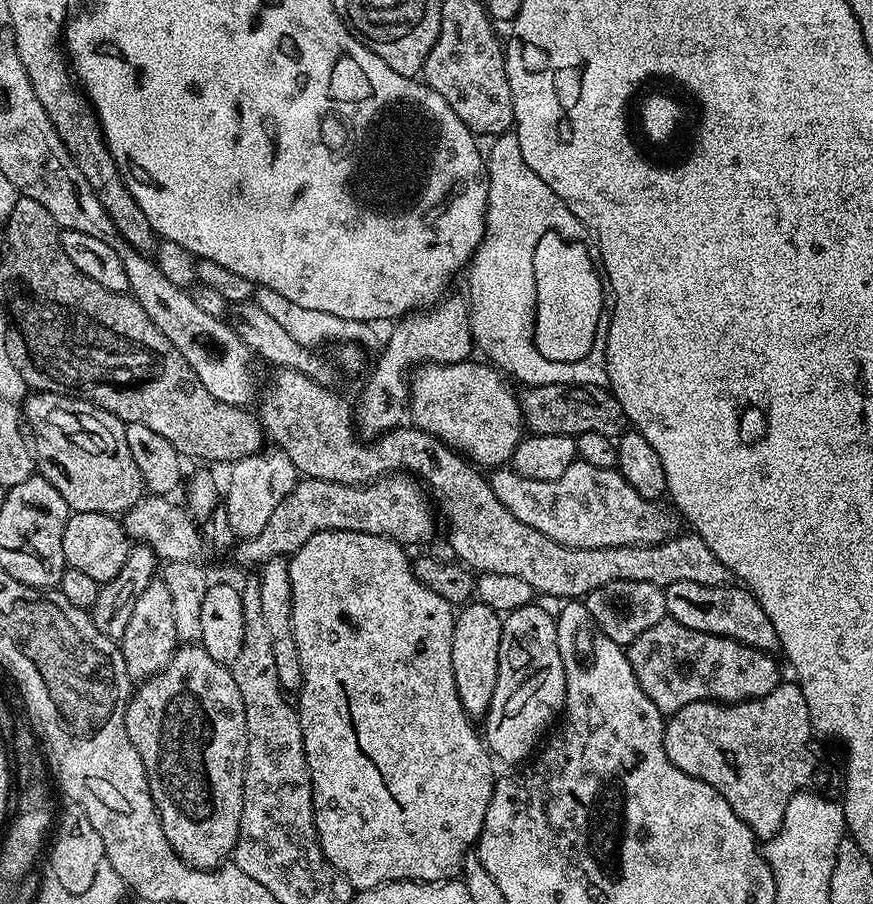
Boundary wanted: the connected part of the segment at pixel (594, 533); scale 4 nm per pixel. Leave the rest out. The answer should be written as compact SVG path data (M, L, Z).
M577 458L562 474L550 482L522 478L511 467L493 471L490 483L498 502L526 526L534 526L546 538L571 548L610 548L661 544L681 531L682 520L675 508L663 499L647 500L622 478L616 468L598 470Z

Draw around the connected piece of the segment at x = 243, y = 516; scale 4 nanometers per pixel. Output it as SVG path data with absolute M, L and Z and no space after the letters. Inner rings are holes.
M261 450L255 452L253 456L247 456L241 460L235 461L231 465L232 477L228 480L228 497L223 497L222 507L226 510L226 514L230 518L230 526L234 530L234 534L240 540L249 540L258 534L262 534L266 522L270 522L274 510L278 510L278 504L282 502L282 498L286 498L286 494L290 494L290 490L294 490L298 479L298 473L294 462L288 460L288 455L279 450Z

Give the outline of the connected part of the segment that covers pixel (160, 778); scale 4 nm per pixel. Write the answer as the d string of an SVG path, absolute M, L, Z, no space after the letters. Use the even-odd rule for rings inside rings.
M199 643L177 647L163 672L149 676L133 691L126 710L126 734L134 750L138 750L138 758L142 758L166 842L192 868L221 867L231 857L240 837L244 763L248 760L246 710L231 667L214 662Z

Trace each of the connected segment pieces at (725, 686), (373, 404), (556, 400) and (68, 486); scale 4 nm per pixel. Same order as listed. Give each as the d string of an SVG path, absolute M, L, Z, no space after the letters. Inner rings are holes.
M670 618L638 634L626 651L638 686L642 686L646 698L665 714L682 710L690 702L715 700L736 704L740 700L753 700L770 694L782 682L775 655L759 652L725 636L690 630Z
M445 295L443 300L433 304L430 308L410 312L391 325L392 333L389 334L388 341L385 342L384 349L381 350L380 357L377 358L376 365L373 366L372 373L369 374L368 381L365 382L364 389L360 392L360 397L354 400L352 422L363 439L371 442L397 427L403 421L400 420L403 416L405 419L410 408L409 370L426 364L457 364L473 355L474 341L468 301L463 295L452 295Z
M534 384L519 393L520 414L531 435L562 434L578 437L587 432L606 434L613 438L625 431L622 406L604 386L573 386L571 384Z
M33 391L23 401L22 420L34 441L34 459L39 475L45 476L50 486L62 494L72 512L101 512L107 516L116 516L130 511L145 495L144 479L134 464L130 445L126 443L125 423L114 414L94 406L88 400L66 396L63 392Z

